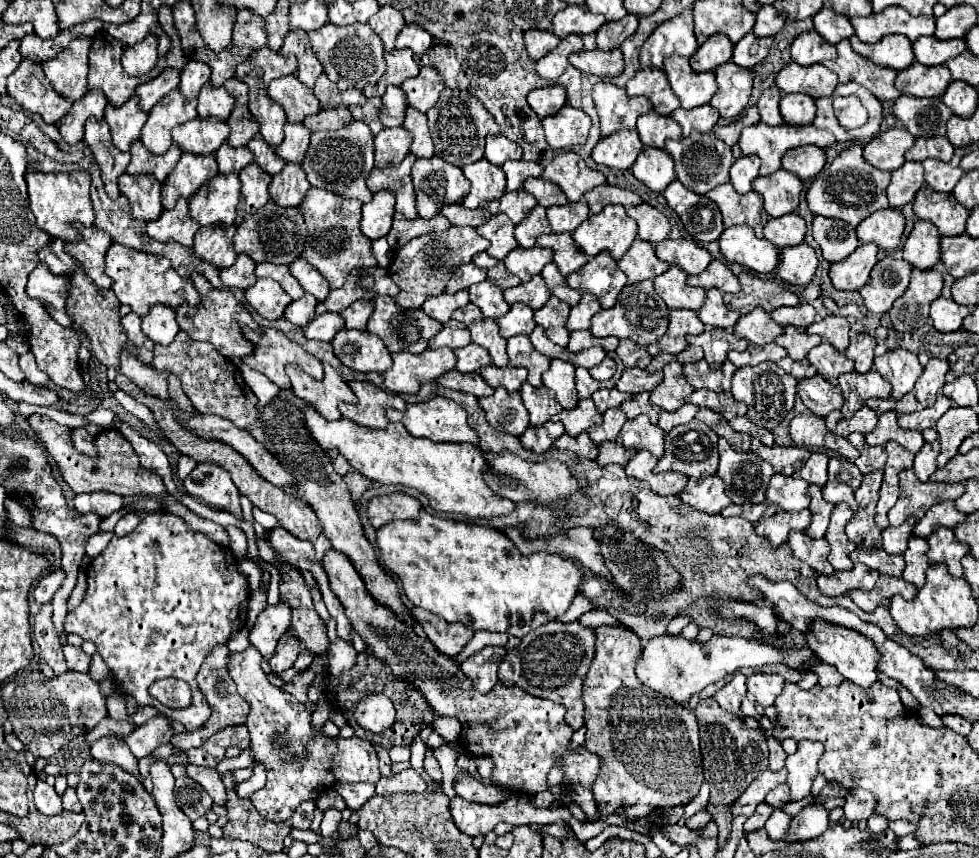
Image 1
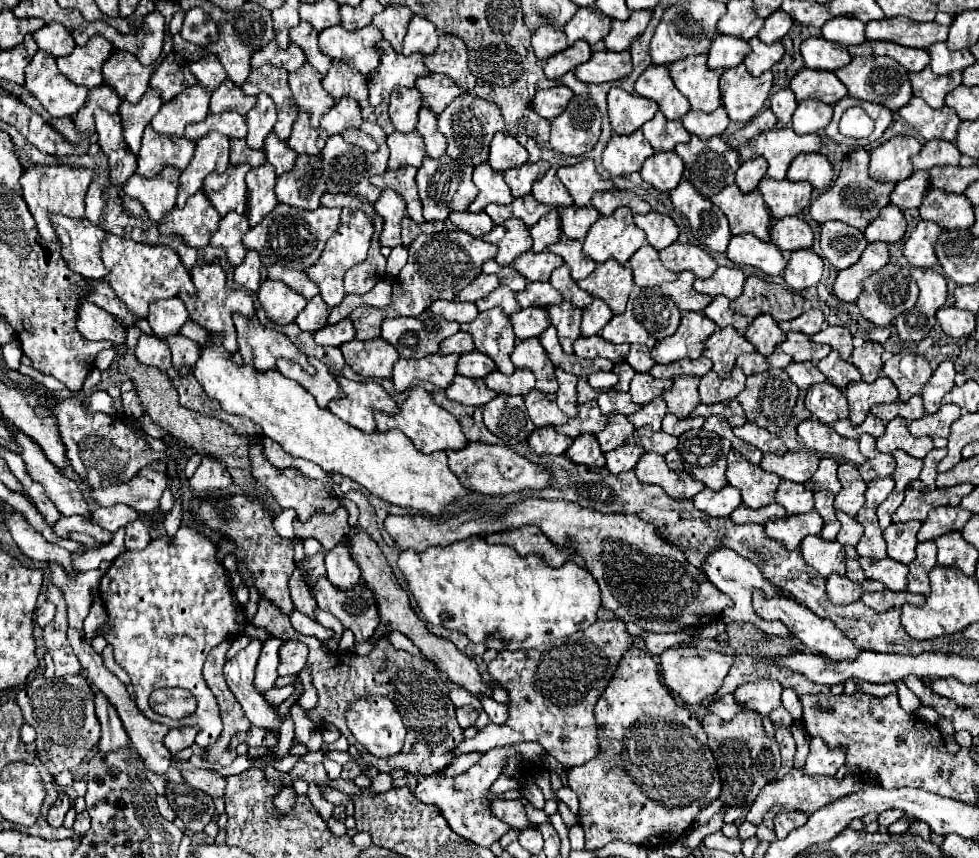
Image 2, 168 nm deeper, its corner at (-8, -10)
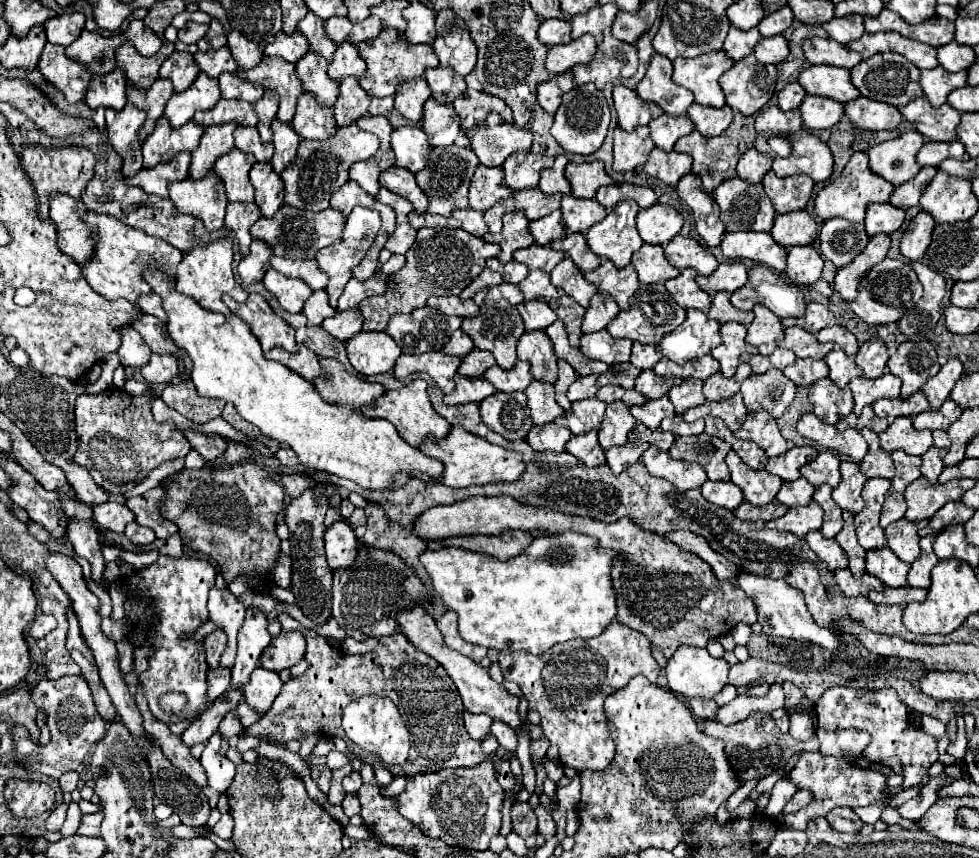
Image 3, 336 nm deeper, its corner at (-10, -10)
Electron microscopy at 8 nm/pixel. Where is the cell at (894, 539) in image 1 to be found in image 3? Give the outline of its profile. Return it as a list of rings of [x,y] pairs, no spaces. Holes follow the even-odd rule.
[[[902,518],[900,522],[892,522],[884,532],[888,548],[892,548],[892,552],[896,552],[902,558],[902,562],[914,562],[918,558],[920,536],[916,522],[906,522],[906,518]]]

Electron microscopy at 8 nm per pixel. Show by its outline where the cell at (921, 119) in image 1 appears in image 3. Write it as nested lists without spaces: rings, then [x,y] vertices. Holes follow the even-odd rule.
[[[914,98],[898,110],[904,116],[904,120],[914,124],[914,128],[928,140],[952,142],[956,139],[960,112],[954,110],[950,104],[934,108],[926,98]]]

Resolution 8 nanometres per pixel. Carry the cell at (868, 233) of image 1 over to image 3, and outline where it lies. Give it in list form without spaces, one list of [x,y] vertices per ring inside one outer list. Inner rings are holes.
[[[868,204],[864,224],[868,236],[892,234],[904,224],[904,210],[894,208],[892,204]]]

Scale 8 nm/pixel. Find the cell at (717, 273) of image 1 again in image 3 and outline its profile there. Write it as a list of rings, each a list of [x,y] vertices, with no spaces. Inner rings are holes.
[[[734,262],[734,264],[720,264],[710,276],[696,276],[696,282],[704,292],[714,296],[716,292],[722,290],[734,292],[742,288],[746,284],[746,278],[748,278],[746,266],[742,262]]]

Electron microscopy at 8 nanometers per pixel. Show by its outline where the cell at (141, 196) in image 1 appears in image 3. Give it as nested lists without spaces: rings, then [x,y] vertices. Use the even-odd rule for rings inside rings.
[[[180,152],[178,158],[172,158],[172,162],[164,162],[160,166],[154,166],[152,170],[142,168],[132,178],[126,178],[126,184],[140,186],[148,194],[168,198],[168,184],[174,180],[188,178],[188,166],[190,166],[190,152]]]

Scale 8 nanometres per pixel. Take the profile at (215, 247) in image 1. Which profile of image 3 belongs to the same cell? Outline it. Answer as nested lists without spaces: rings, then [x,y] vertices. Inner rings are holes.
[[[230,202],[226,208],[226,228],[232,228],[232,234],[236,236],[242,256],[250,252],[252,236],[248,228],[260,218],[260,208],[256,202]]]

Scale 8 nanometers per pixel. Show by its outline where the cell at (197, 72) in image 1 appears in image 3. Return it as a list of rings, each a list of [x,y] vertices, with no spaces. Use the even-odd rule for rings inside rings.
[[[222,46],[218,50],[208,50],[208,52],[198,50],[194,58],[200,70],[210,78],[218,78],[222,72],[236,72],[236,60],[232,58],[228,46]]]

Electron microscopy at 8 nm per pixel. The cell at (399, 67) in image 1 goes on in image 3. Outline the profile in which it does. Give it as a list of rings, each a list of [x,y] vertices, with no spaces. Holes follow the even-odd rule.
[[[382,28],[382,32],[372,38],[372,42],[362,42],[360,56],[366,62],[366,72],[360,76],[360,84],[364,90],[368,90],[370,96],[392,96],[396,92],[396,86],[410,78],[420,78],[426,68],[436,68],[438,58],[430,44],[416,44],[408,46],[408,40],[404,34],[396,34],[392,28]]]

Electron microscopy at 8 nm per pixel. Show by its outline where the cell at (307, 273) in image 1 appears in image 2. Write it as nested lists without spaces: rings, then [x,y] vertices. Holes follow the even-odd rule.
[[[342,208],[342,218],[340,218],[336,234],[326,242],[326,250],[320,254],[318,262],[314,262],[314,266],[310,266],[306,270],[310,280],[314,280],[314,284],[320,288],[320,296],[326,302],[328,308],[334,308],[334,306],[338,306],[342,302],[342,298],[346,294],[344,286],[342,286],[344,272],[350,266],[354,266],[354,264],[358,264],[358,262],[362,262],[366,258],[366,252],[370,248],[372,232],[374,232],[372,222],[364,212],[352,210],[352,208]]]

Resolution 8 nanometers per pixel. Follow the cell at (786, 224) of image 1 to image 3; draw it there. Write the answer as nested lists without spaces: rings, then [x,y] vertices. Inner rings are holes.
[[[798,210],[790,214],[776,214],[776,222],[770,234],[784,248],[806,246],[812,244],[818,236],[818,226],[806,210]]]

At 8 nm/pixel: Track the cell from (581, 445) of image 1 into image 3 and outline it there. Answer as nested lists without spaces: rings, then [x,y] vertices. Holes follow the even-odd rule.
[[[590,430],[590,432],[582,434],[582,436],[572,436],[568,440],[568,444],[566,444],[566,452],[576,456],[578,460],[582,460],[586,466],[602,466],[602,464],[606,464],[604,450],[598,444],[596,430]]]

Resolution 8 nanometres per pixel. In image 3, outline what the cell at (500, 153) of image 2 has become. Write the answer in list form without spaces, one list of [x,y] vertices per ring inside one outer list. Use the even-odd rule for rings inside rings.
[[[496,112],[488,114],[478,130],[468,136],[472,150],[484,166],[502,166],[512,152],[528,152],[532,146],[530,130],[504,122]]]

